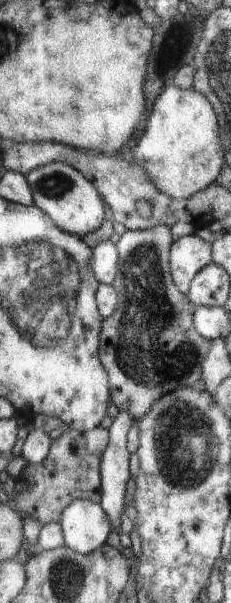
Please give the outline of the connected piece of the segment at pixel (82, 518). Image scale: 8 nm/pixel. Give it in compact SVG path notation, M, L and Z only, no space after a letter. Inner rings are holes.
M87 499L73 501L59 522L64 545L81 554L94 552L106 544L112 527L102 506Z

